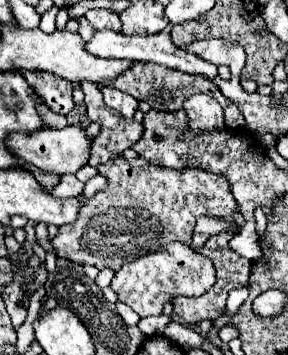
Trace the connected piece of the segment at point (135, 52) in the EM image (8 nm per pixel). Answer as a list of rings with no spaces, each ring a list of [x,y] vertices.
[[[168,24],[165,28],[165,32],[159,32],[157,36],[125,36],[121,32],[115,32],[115,30],[95,30],[93,32],[93,38],[85,44],[85,50],[93,56],[99,56],[99,58],[127,58],[127,60],[143,60],[143,62],[155,62],[155,64],[163,64],[167,68],[173,68],[173,70],[181,70],[181,72],[187,72],[187,74],[201,74],[205,78],[211,78],[217,74],[217,66],[213,64],[205,64],[205,60],[197,60],[197,56],[193,54],[187,54],[185,50],[177,48],[173,42],[171,42],[171,30],[173,24]]]

